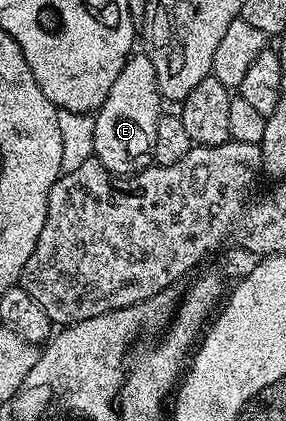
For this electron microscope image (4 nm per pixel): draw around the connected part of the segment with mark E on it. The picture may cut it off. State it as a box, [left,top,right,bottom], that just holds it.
[94,52,162,175]

